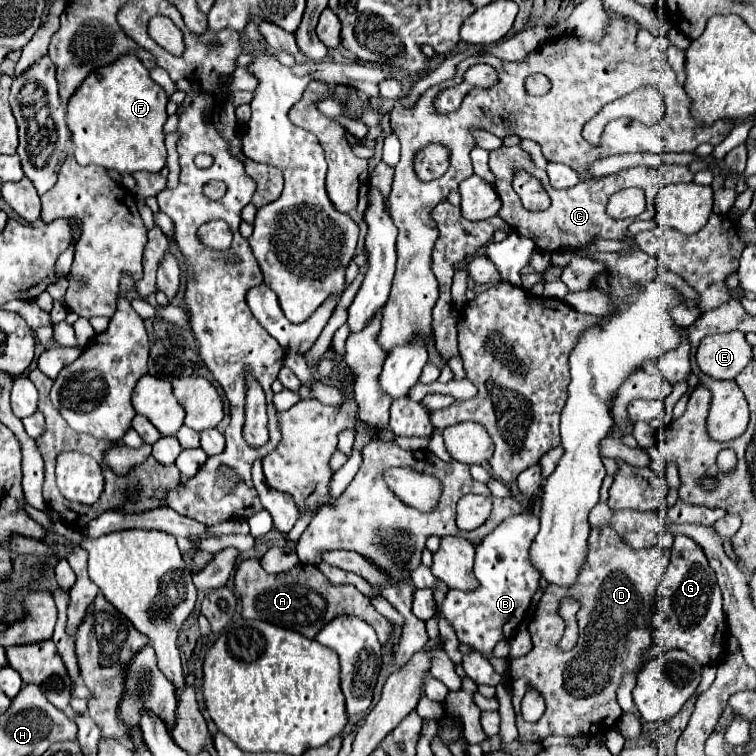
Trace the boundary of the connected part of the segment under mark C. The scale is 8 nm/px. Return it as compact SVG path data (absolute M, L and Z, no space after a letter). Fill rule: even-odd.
M502 146L498 150L490 152L490 172L496 178L496 190L500 194L502 200L502 208L498 212L498 216L502 220L506 220L510 224L510 228L523 236L532 238L540 250L548 250L554 252L558 248L578 248L582 244L590 244L596 238L604 238L604 240L620 240L628 226L634 220L650 220L655 214L654 196L656 192L666 186L666 184L676 184L676 182L692 182L694 180L694 172L688 170L688 166L676 166L676 164L662 164L658 168L646 168L646 166L636 166L630 170L622 170L616 174L608 174L602 178L592 178L592 180L580 180L576 186L566 188L566 190L556 190L548 184L546 180L546 172L536 168L530 154L526 150L522 150L520 146ZM514 168L522 168L528 174L536 176L540 180L540 184L548 190L548 196L552 198L552 204L548 210L544 212L530 212L522 206L518 194L512 188L512 172ZM628 186L638 186L644 190L646 194L646 210L638 216L638 218L628 218L628 220L614 220L606 214L606 204L608 198Z

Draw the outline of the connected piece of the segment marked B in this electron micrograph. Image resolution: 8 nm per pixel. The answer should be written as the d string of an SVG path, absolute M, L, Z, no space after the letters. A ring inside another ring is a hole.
M532 512L506 518L494 532L490 532L484 538L484 542L476 546L474 570L476 570L476 578L480 580L480 586L472 592L448 590L446 594L442 614L454 624L458 640L474 648L472 654L464 656L462 668L476 684L498 686L504 680L502 674L494 672L492 664L488 662L488 656L492 654L494 644L498 640L510 638L512 630L516 632L516 628L522 624L532 594L538 588L540 572L530 562L530 546L538 530L540 530L540 522Z

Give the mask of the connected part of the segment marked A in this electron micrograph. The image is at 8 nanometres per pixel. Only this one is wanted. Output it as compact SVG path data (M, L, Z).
M248 558L242 560L242 564L236 568L234 580L236 580L236 594L240 596L242 602L244 618L264 620L282 628L296 630L306 638L314 638L336 616L350 614L368 622L376 630L380 644L386 644L392 634L390 622L374 610L370 600L360 590L356 590L352 584L344 584L344 586L330 584L328 578L312 564L298 564L288 572L268 574L260 566L260 560Z

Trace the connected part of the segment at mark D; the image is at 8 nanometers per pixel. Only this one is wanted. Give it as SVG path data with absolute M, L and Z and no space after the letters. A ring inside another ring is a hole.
M592 530L590 538L588 538L588 554L586 560L582 564L582 570L578 572L574 590L570 590L568 596L576 596L580 600L580 610L576 614L576 622L580 628L580 640L578 646L570 652L560 652L556 648L556 644L562 638L564 632L564 620L558 614L558 602L560 598L564 598L566 588L550 584L544 590L542 600L538 602L538 608L528 624L528 632L532 636L534 648L520 656L510 660L510 672L508 672L508 682L510 682L510 692L512 692L512 704L516 710L516 718L518 718L518 730L520 730L520 742L538 742L546 736L576 736L576 734L594 734L594 732L608 732L620 718L622 710L616 702L616 688L618 682L622 678L622 674L626 674L626 670L634 670L638 668L638 654L642 654L642 650L646 646L650 646L650 618L654 614L654 594L656 594L656 586L662 580L662 574L668 566L670 560L670 552L664 548L648 548L648 550L630 550L622 538L618 538L618 534L614 534L612 530ZM528 688L536 688L544 700L546 700L546 712L544 716L530 724L526 720L522 720L520 716L520 702L524 698L524 694L528 692Z

